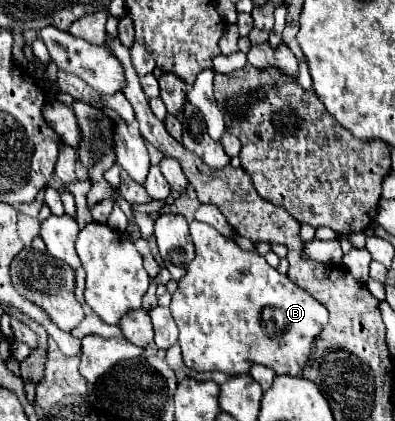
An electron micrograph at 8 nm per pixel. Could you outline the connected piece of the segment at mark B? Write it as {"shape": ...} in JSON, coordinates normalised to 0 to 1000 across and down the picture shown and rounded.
{"shape":[[[486,523],[481,561],[496,589],[496,613],[476,627],[476,641],[456,660],[456,679],[430,717],[435,751],[456,784],[451,817],[461,827],[466,865],[496,884],[552,879],[582,893],[628,884],[638,865],[668,865],[699,888],[759,893],[795,798],[810,793],[820,770],[830,770],[825,732],[780,694],[754,684],[729,656],[689,637],[668,608],[613,594],[592,570],[557,561],[537,537]]]}

